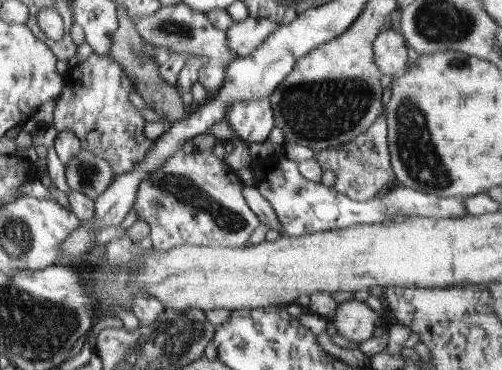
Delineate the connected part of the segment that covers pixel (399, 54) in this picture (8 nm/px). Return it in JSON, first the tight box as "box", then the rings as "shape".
{"box":[373,17,408,76],"shape":[[[390,17],[386,27],[376,36],[373,41],[374,62],[378,65],[380,74],[394,76],[402,73],[407,65],[408,51],[404,38],[392,29]]]}

